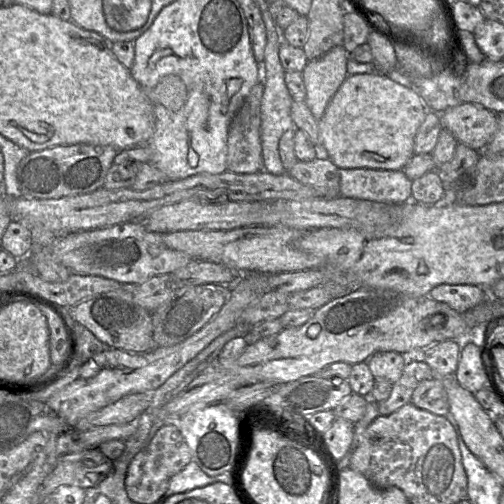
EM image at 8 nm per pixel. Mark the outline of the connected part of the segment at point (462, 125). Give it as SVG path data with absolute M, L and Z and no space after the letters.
M462 103L441 113L441 122L458 143L482 152L496 133L498 114L480 104Z

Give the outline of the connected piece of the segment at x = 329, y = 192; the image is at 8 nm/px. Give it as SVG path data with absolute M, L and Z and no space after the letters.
M316 144L316 157L312 160L298 160L285 173L297 181L314 187L320 194L317 198L340 196L340 176L338 167L328 158L321 144Z

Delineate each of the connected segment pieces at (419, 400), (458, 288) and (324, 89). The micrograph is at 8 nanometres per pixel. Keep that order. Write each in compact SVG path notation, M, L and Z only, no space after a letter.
M429 379L419 383L410 403L439 416L445 417L450 413L447 394L439 379Z
M440 284L434 287L428 296L447 304L459 313L464 313L485 300L485 292L479 286L468 284Z
M343 45L333 47L318 59L307 62L302 71L306 89L305 103L319 121L330 100L347 78L350 53Z

